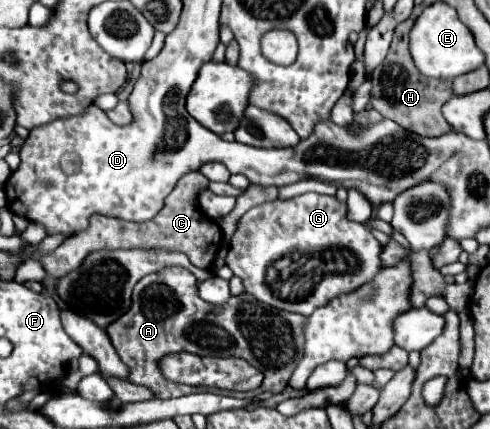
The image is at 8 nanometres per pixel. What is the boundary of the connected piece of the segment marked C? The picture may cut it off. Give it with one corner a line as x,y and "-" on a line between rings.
199,172
185,174
173,192
167,196
165,206
161,212
147,220
147,222
127,222
121,218
109,218
109,216
93,216
91,224
85,232
67,238
55,252
47,254
41,264
51,280
63,278
71,270
77,270
81,262
97,250
131,250
131,248
145,248
145,250
173,250
183,252
189,256
191,264
197,264
199,268
211,270
215,256
221,248
221,228
211,218
205,218
201,208
197,206
197,198
201,190
207,188
207,180

